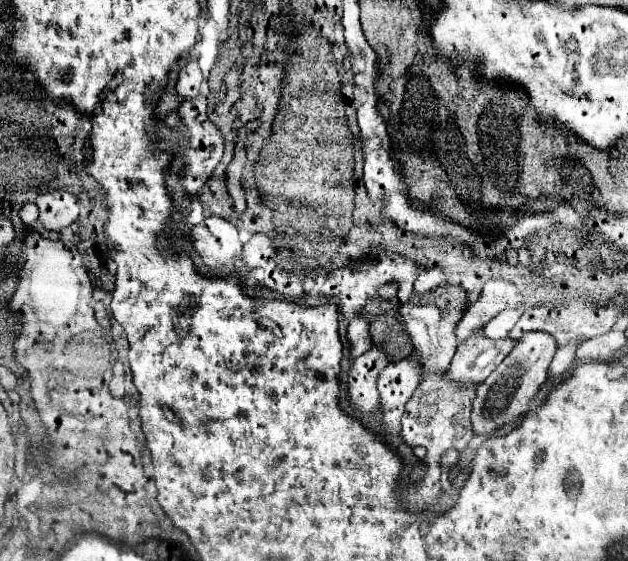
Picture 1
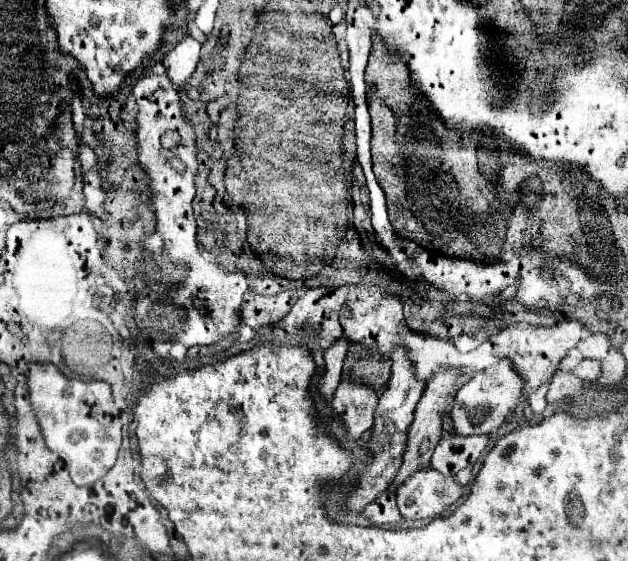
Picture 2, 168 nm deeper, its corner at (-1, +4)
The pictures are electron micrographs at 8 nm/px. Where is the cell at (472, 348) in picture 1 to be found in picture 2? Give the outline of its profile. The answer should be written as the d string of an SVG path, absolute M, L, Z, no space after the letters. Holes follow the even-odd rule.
M444 370L444 372L438 372L434 374L426 388L424 388L424 394L416 406L416 412L414 412L414 420L408 428L408 440L406 440L406 450L402 454L402 466L400 470L396 472L396 478L392 480L392 484L388 486L388 492L396 492L396 488L408 478L412 476L414 472L418 472L420 468L428 466L430 464L430 458L432 458L432 452L436 448L436 444L440 442L442 438L442 422L444 422L444 416L448 414L450 406L452 406L452 384L454 380L458 378L460 370Z

